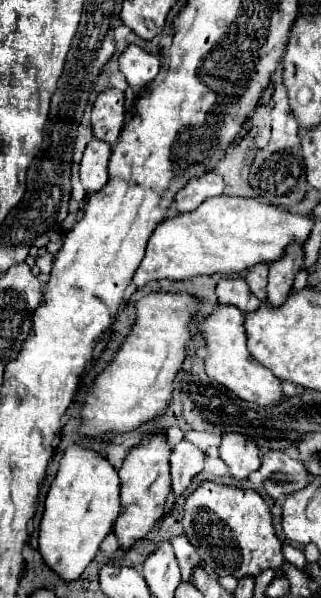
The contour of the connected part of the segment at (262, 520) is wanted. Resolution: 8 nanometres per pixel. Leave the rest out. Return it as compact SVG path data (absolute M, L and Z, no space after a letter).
M203 482L185 502L185 516L183 528L187 540L197 548L199 558L203 560L205 568L217 576L259 576L263 570L275 570L283 564L283 542L277 538L273 530L273 516L269 504L255 492L255 490L241 490L231 486L221 486L213 482Z

